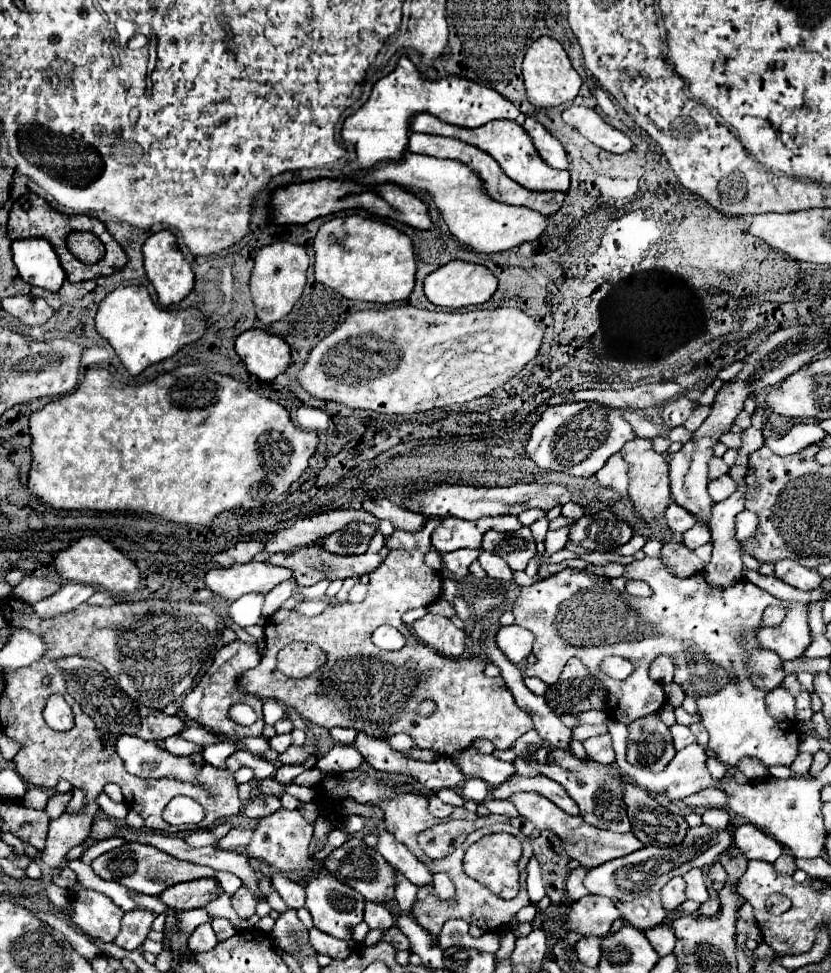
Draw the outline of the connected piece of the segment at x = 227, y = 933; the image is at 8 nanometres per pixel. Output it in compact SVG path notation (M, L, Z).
M213 919L211 925L213 925L213 931L215 931L219 941L225 941L225 939L229 939L229 937L233 937L237 933L237 929L225 919Z

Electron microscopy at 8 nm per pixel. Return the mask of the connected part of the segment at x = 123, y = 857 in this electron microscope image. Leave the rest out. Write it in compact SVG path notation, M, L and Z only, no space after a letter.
M125 843L117 849L113 849L113 851L107 851L107 853L99 855L91 863L91 867L101 879L117 881L117 883L125 885L127 889L137 891L137 893L145 893L145 895L159 895L161 891L165 891L167 887L171 887L175 883L203 879L203 877L215 877L215 871L211 867L201 867L201 865L177 861L177 859L165 855L163 851L155 849L155 847L133 845L133 843Z

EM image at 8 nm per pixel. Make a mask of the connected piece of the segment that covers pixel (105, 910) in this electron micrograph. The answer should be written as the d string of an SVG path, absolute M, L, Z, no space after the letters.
M83 889L71 895L73 917L71 921L89 937L101 939L105 943L115 941L121 929L123 911L103 893L93 889Z

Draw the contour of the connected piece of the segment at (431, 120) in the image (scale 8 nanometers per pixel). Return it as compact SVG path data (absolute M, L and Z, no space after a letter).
M415 113L409 119L409 129L417 131L417 133L461 139L469 145L475 145L475 147L483 149L485 153L489 153L501 165L501 169L513 181L517 181L519 185L523 185L531 191L561 191L561 193L565 193L569 189L569 171L559 171L559 169L553 169L553 167L545 165L545 161L541 161L541 155L533 149L533 141L531 141L529 133L525 133L525 129L521 129L515 121L489 121L489 125L481 125L477 129L465 129L465 127L453 127L449 123L443 123L437 117L427 115L427 113L425 115Z

